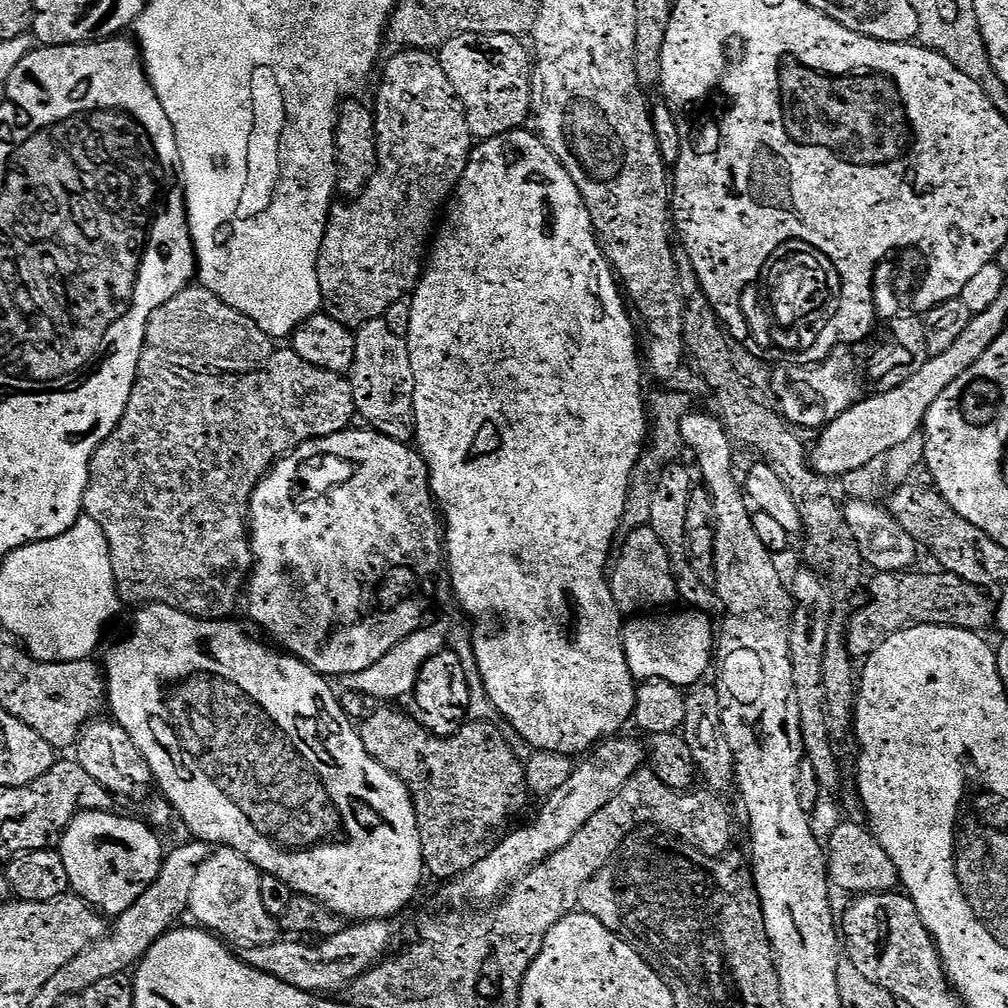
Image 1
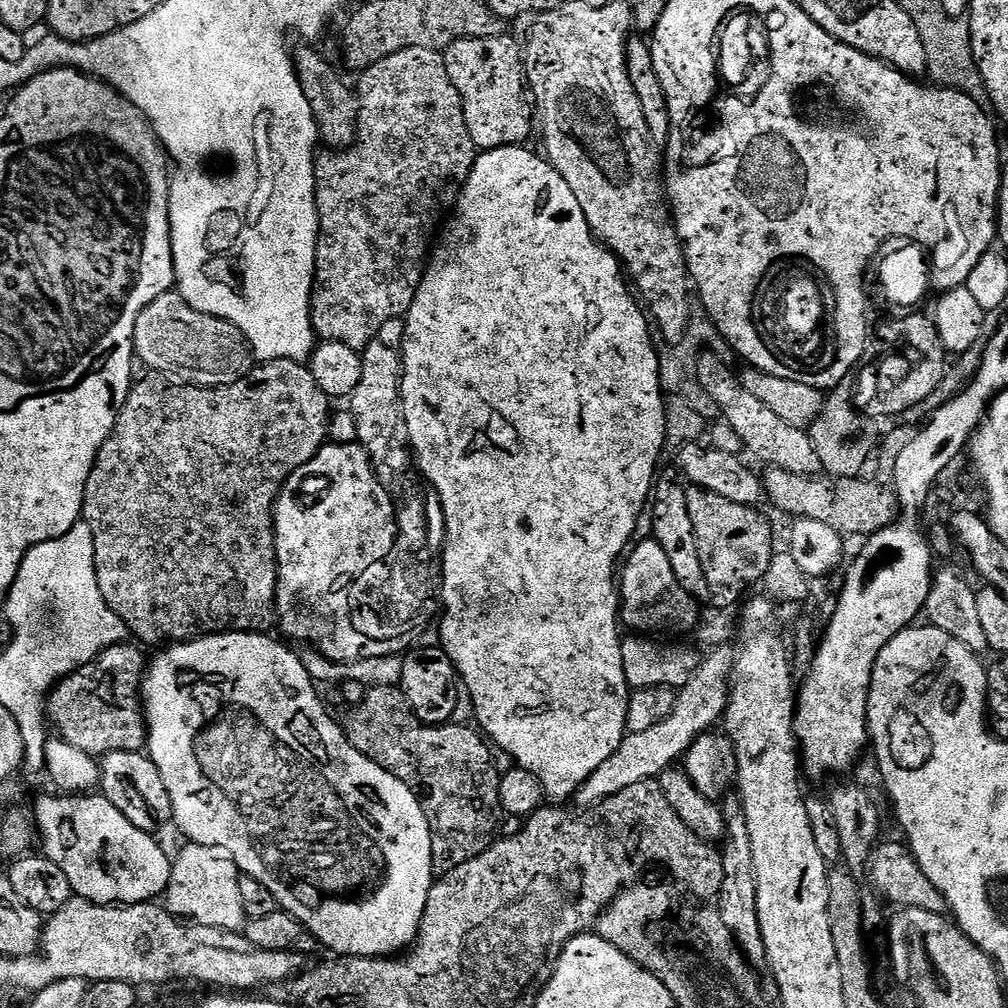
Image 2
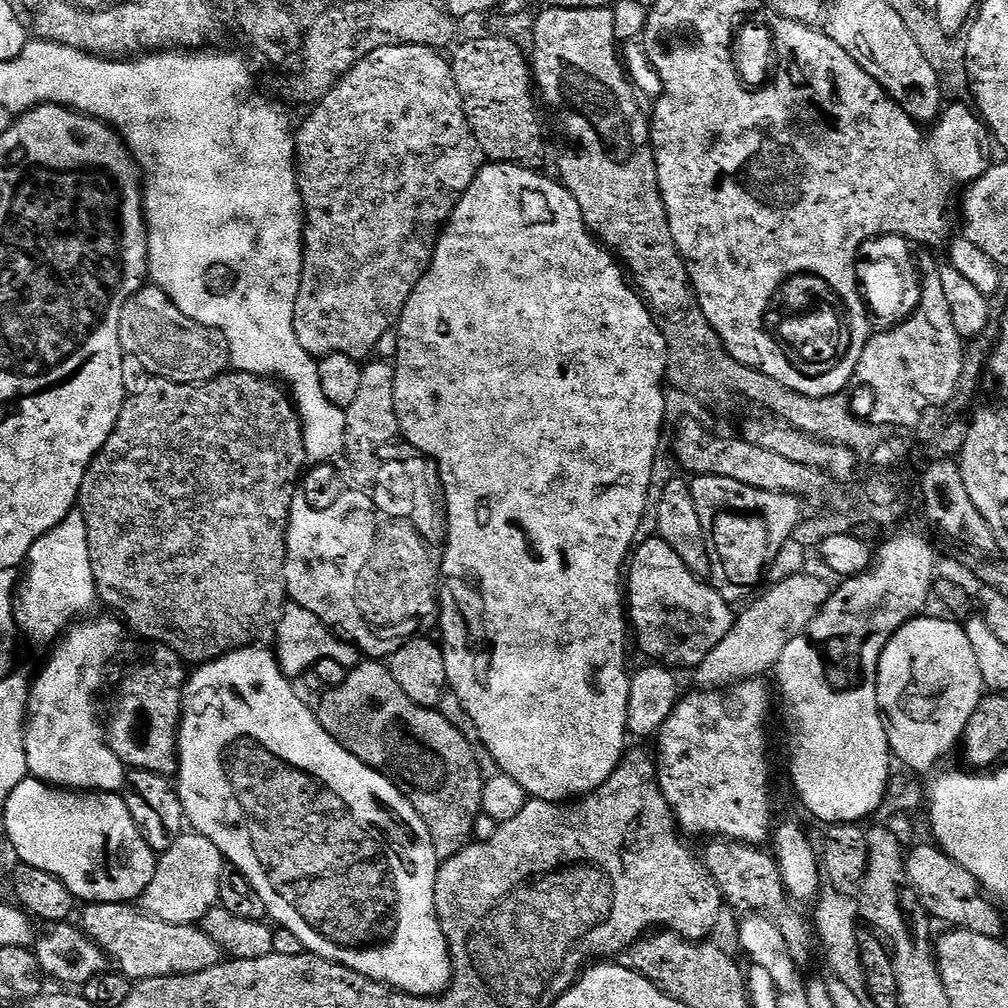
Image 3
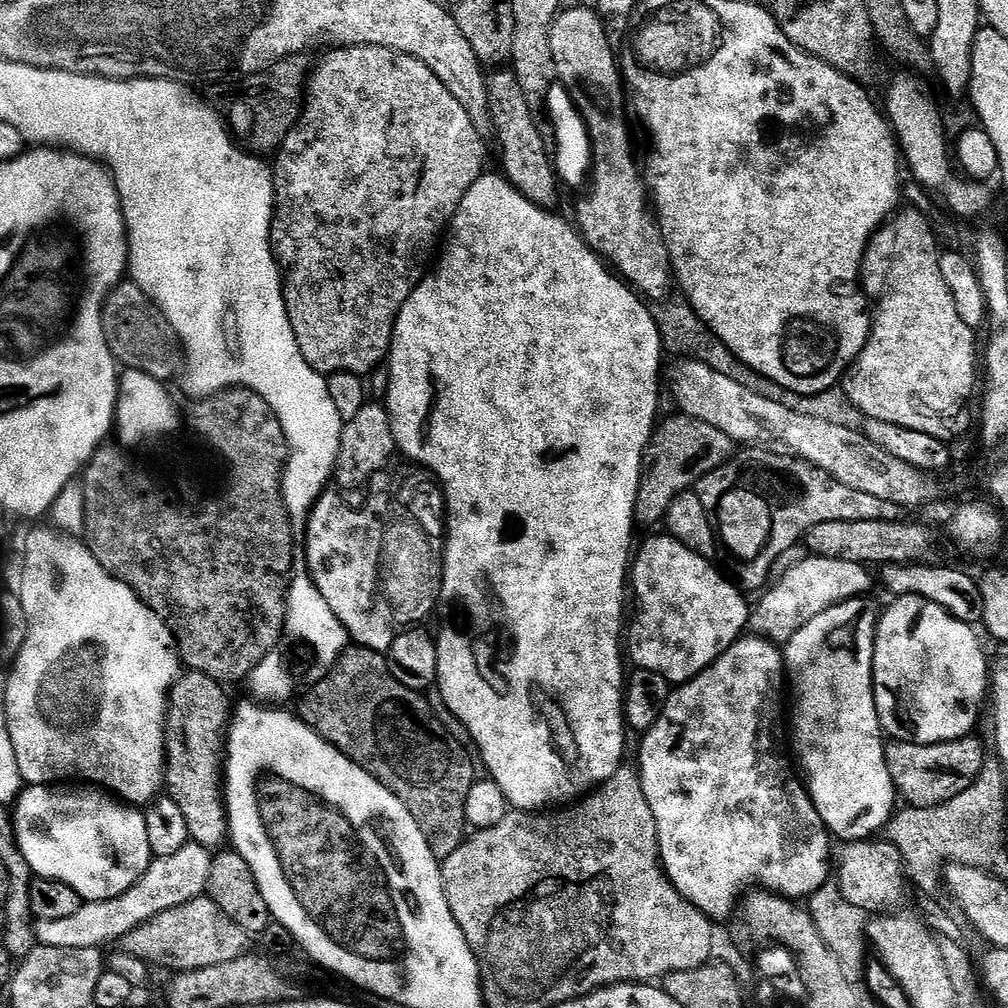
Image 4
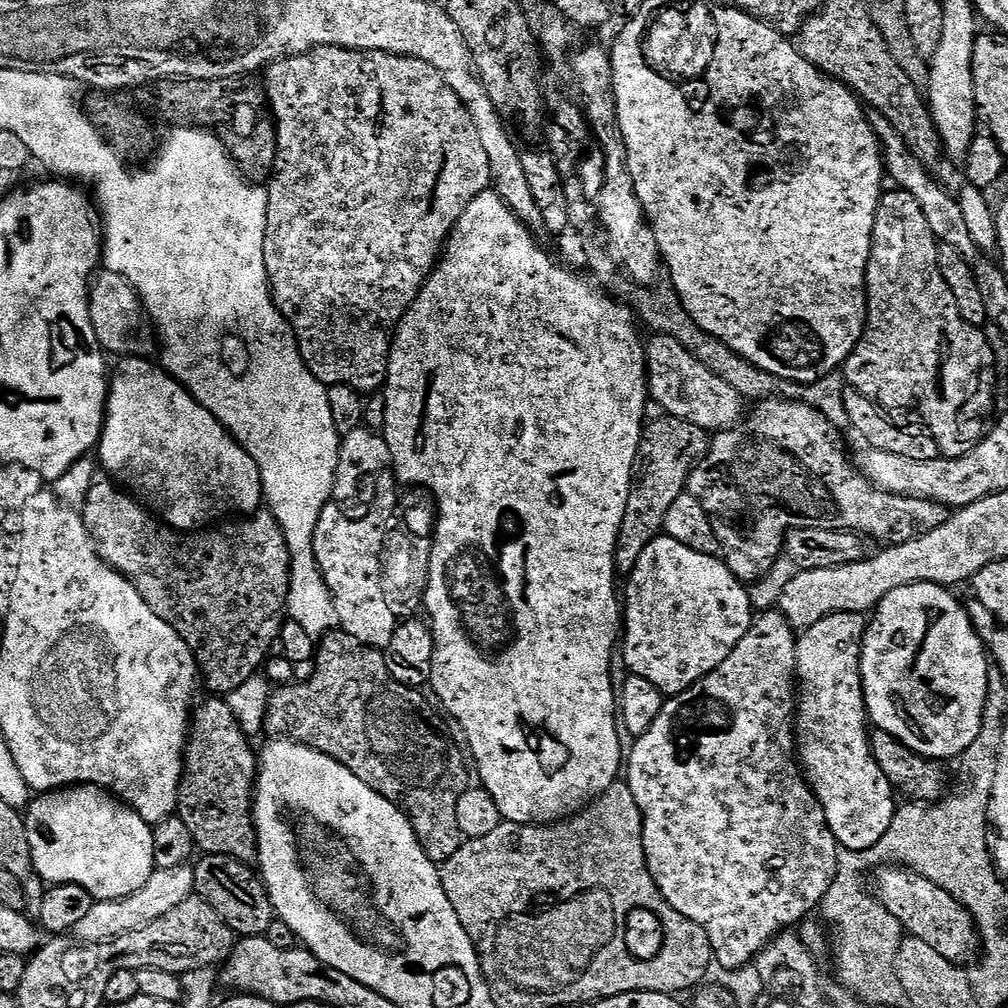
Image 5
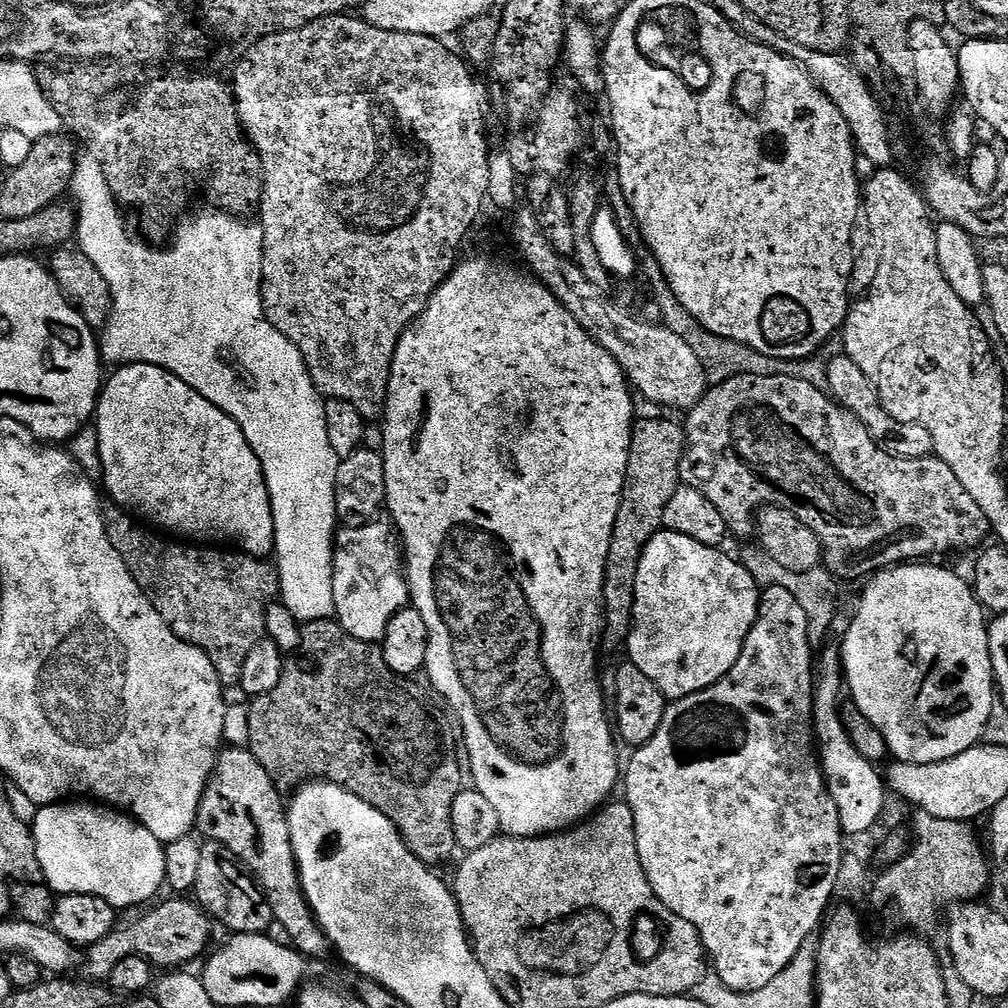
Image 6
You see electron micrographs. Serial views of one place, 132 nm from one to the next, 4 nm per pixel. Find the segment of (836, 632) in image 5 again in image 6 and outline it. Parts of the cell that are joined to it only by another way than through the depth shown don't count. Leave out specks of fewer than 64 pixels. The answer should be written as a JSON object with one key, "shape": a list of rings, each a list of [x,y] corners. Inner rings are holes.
{"shape":[[[825,647],[818,656],[818,675],[814,680],[812,693],[812,726],[816,737],[816,747],[820,757],[820,767],[824,770],[824,780],[838,806],[838,818],[841,829],[847,834],[861,833],[880,824],[880,815],[884,812],[886,780],[878,773],[877,765],[871,764],[850,742],[844,724],[840,721],[840,710],[846,700],[846,681],[842,652],[839,647]]]}

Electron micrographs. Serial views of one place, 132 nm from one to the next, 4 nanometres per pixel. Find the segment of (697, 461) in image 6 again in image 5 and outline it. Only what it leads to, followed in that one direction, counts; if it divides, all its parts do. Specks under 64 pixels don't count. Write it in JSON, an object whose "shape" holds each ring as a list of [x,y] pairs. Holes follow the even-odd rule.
{"shape":[[[764,398],[759,401],[760,404],[756,409],[749,411],[747,415],[741,419],[739,424],[733,424],[729,428],[717,431],[711,437],[710,447],[705,456],[696,463],[696,468],[691,472],[688,479],[687,491],[692,497],[698,498],[703,508],[707,510],[711,516],[718,514],[726,514],[728,512],[740,512],[743,508],[748,508],[748,512],[752,515],[752,525],[749,528],[728,528],[717,531],[716,537],[722,549],[722,559],[731,572],[740,579],[741,584],[751,586],[756,581],[762,579],[764,575],[774,566],[777,559],[784,552],[784,538],[788,535],[788,531],[792,528],[837,528],[838,530],[850,530],[851,532],[859,532],[868,537],[869,541],[876,542],[881,540],[881,545],[901,544],[902,542],[910,542],[917,540],[922,534],[930,534],[930,530],[938,530],[938,526],[942,526],[942,522],[946,522],[950,512],[943,504],[934,500],[923,500],[918,496],[896,496],[893,492],[884,492],[883,489],[876,487],[868,479],[865,478],[863,472],[855,463],[852,464],[836,449],[836,444],[831,440],[833,425],[829,424],[824,415],[821,414],[819,408],[800,400],[780,400],[784,398]]]}

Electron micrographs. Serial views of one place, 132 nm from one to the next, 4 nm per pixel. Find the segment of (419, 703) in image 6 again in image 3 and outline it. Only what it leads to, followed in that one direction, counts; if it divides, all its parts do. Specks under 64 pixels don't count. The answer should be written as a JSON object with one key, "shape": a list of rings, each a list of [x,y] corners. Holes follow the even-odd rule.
{"shape":[[[376,658],[357,663],[337,688],[330,689],[321,698],[320,708],[315,709],[316,717],[346,751],[354,754],[354,758],[384,773],[407,796],[414,810],[418,810],[418,814],[426,822],[430,838],[434,842],[436,857],[443,862],[473,843],[472,831],[476,828],[476,816],[481,815],[480,799],[486,776],[485,773],[480,773],[480,764],[472,757],[471,742],[464,740],[463,734],[440,710],[423,708],[406,698],[402,686],[394,682],[391,667],[382,663],[384,662]]]}

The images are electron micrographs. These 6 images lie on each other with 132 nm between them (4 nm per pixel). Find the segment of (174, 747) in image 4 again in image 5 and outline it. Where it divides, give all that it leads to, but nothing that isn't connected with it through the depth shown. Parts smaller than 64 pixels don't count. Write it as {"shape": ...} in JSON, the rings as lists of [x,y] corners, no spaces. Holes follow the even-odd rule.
{"shape":[[[208,698],[204,705],[195,709],[194,715],[190,721],[190,735],[188,738],[188,747],[184,750],[184,776],[180,779],[180,803],[178,805],[178,814],[182,818],[182,822],[186,822],[186,826],[190,830],[190,834],[194,838],[197,849],[201,853],[210,856],[232,856],[235,860],[243,860],[252,862],[257,859],[256,850],[256,826],[252,822],[252,802],[256,791],[256,774],[258,771],[258,752],[252,749],[253,741],[240,729],[238,718],[234,718],[234,710],[230,710],[227,699],[224,698]]]}

